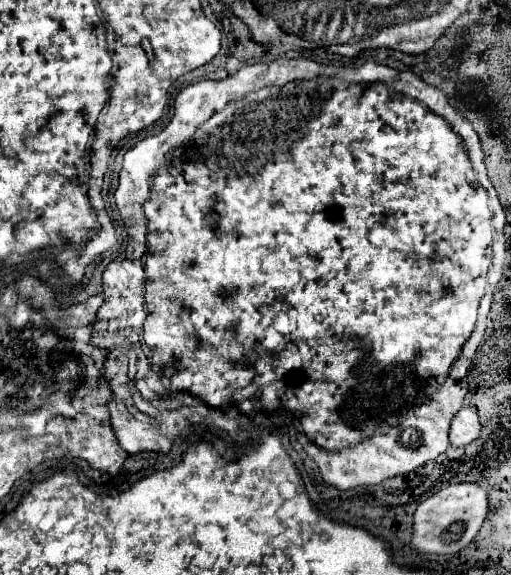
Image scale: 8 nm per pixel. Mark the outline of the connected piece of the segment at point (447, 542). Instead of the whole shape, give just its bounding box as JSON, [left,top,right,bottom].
[410,484,488,554]

